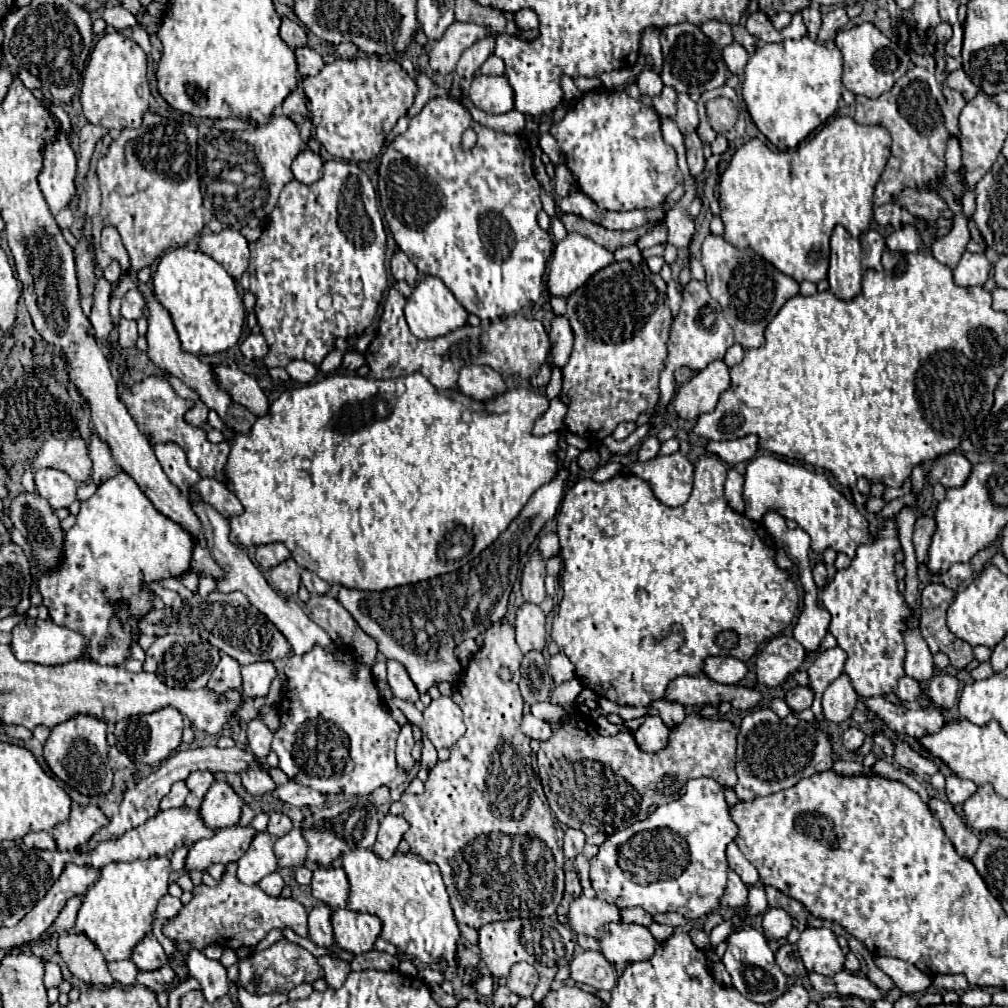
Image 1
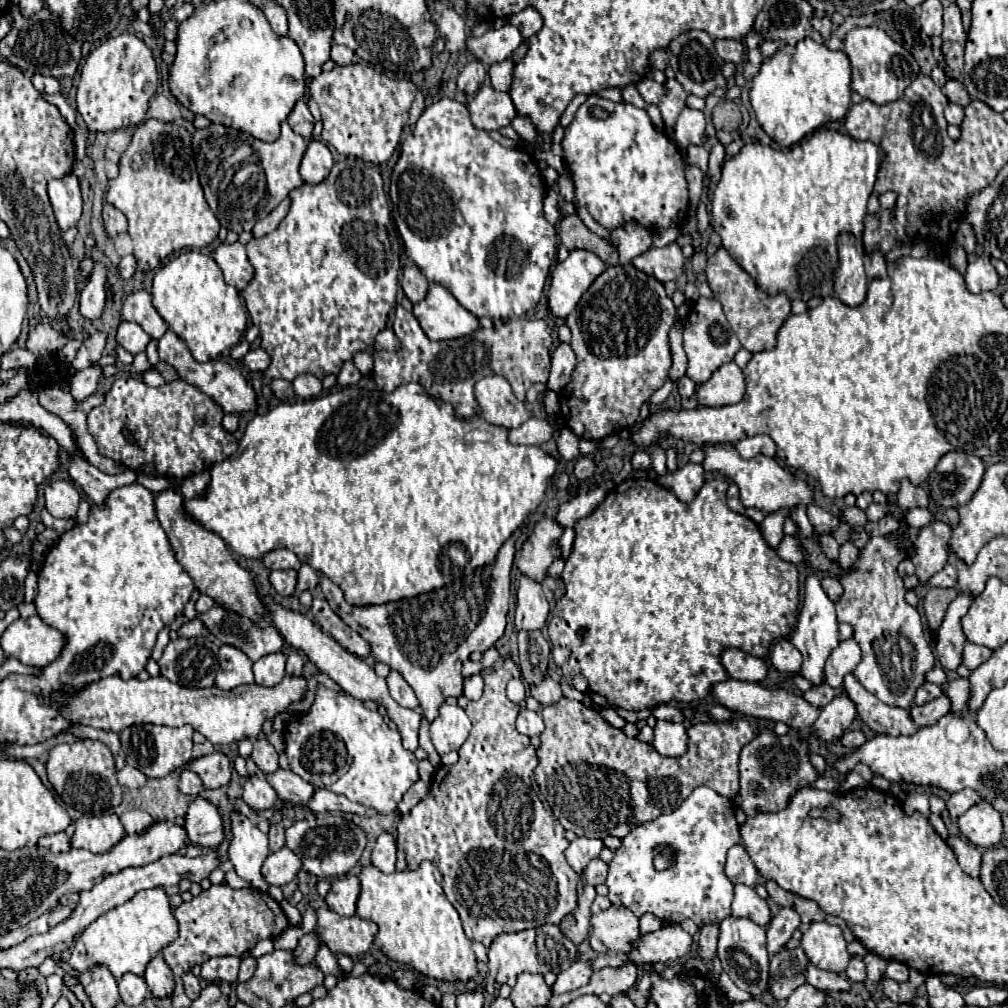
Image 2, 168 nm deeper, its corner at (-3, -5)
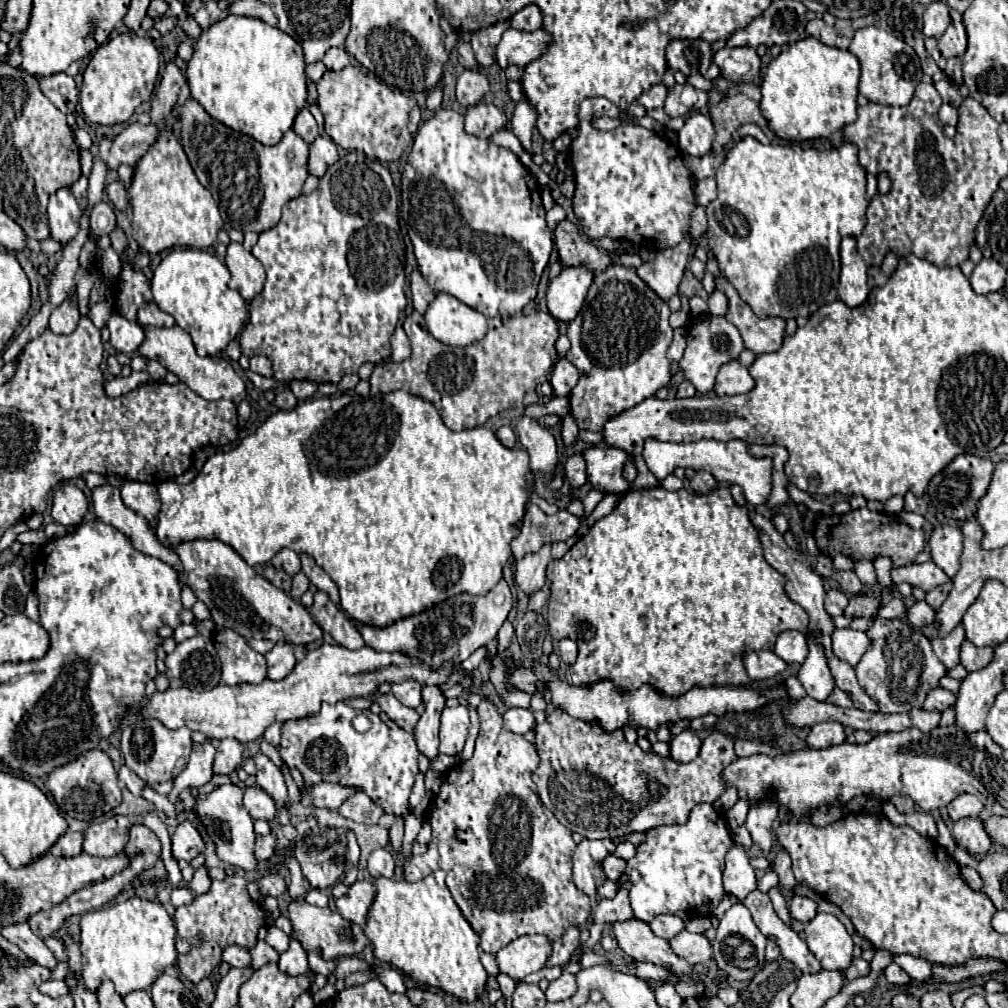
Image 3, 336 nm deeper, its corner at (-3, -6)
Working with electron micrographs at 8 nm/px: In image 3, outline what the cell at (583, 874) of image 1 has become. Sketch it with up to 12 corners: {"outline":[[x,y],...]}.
{"outline":[[614,854],[604,860],[602,868],[610,880],[618,880],[626,870],[626,860]]}

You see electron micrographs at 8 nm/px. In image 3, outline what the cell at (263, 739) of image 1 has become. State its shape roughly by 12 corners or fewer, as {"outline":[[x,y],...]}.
{"outline":[[264,754],[254,758],[256,784],[278,808],[286,806],[284,774]]}

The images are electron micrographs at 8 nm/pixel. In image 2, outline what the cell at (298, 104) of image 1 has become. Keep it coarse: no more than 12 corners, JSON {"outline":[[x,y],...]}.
{"outline":[[304,99],[290,111],[288,123],[304,139],[312,135],[314,119]]}

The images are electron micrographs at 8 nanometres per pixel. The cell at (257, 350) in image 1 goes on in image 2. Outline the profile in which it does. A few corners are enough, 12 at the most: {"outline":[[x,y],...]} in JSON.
{"outline":[[250,349],[244,365],[250,371],[266,371],[270,357],[264,349]]}

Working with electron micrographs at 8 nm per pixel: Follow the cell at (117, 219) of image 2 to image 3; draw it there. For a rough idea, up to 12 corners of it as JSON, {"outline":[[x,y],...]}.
{"outline":[[122,182],[106,186],[108,200],[126,210],[126,188]]}

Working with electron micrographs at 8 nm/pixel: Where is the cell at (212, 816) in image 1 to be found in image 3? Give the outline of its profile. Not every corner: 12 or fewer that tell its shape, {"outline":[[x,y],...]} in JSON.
{"outline":[[190,822],[172,836],[174,860],[190,862],[204,840]]}

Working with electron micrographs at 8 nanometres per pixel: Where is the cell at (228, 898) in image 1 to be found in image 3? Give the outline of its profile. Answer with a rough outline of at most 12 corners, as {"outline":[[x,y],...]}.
{"outline":[[248,880],[176,908],[178,968],[198,984],[268,924]]}

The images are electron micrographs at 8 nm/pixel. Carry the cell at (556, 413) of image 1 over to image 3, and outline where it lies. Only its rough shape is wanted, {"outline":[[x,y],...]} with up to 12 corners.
{"outline":[[502,426],[496,430],[496,438],[502,446],[514,448],[512,426]]}

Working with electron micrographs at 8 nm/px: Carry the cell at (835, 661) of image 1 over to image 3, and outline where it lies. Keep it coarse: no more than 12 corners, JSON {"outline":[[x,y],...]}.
{"outline":[[836,628],[832,648],[840,660],[858,664],[870,638],[860,630]]}

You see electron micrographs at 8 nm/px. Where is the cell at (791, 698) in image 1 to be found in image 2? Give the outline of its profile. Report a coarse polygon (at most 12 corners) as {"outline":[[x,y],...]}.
{"outline":[[826,683],[812,687],[802,697],[812,707],[828,705],[840,689]]}

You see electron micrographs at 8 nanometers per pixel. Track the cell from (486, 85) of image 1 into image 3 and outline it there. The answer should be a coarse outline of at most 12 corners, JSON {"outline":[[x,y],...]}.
{"outline":[[490,102],[468,108],[466,134],[490,138],[506,116]]}

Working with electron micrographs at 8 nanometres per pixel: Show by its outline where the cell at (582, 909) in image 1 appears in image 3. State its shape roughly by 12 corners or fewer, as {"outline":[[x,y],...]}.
{"outline":[[630,918],[608,932],[636,962],[692,976],[692,964],[646,922]]}

